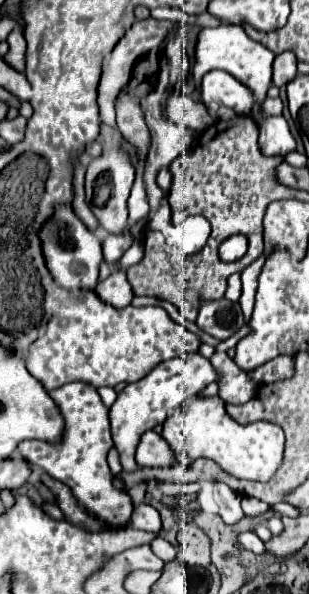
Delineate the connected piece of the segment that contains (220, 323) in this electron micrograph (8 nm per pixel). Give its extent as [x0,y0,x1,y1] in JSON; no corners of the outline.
[197,298,245,340]

